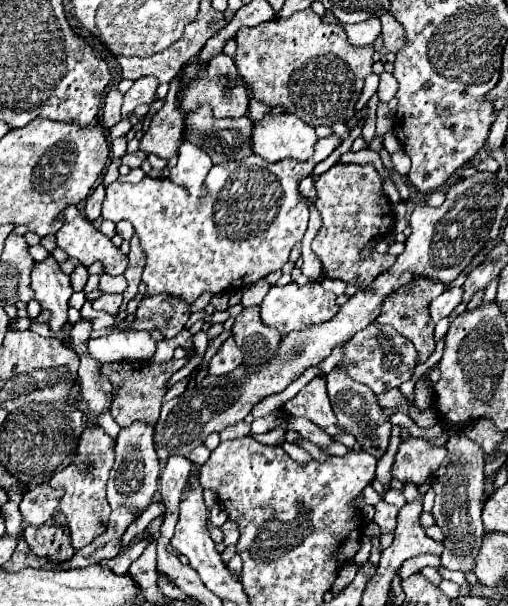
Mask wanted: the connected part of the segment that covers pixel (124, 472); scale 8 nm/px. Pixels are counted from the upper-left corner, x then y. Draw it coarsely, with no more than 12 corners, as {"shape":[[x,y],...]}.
{"shape":[[122,428],[106,484],[104,534],[60,568],[114,558],[156,490],[154,428]]}

